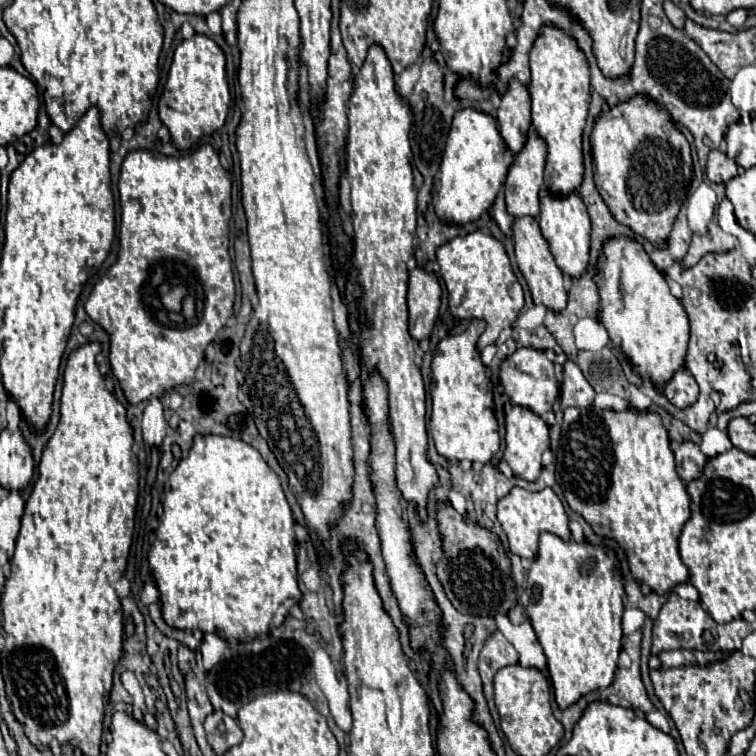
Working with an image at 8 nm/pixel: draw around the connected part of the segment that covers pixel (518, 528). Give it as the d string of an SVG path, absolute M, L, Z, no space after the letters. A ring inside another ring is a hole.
M513 487L503 499L499 499L497 519L509 539L509 551L519 557L533 559L537 555L537 539L539 539L541 531L555 533L555 535L563 537L565 541L571 539L571 531L567 525L567 515L565 515L563 503L551 487L545 487L543 491L527 491L521 487Z

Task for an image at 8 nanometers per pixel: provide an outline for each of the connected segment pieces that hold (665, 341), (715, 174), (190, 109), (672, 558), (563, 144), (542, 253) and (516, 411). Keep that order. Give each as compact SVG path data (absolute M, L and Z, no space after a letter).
M621 235L621 237L609 237L603 243L599 259L597 259L597 273L593 279L597 283L599 299L601 299L599 317L613 345L619 347L629 357L631 365L639 371L643 379L649 379L653 385L667 383L673 377L673 373L683 367L687 341L689 341L689 323L687 323L687 313L681 301L671 293L665 281L665 275L653 265L653 261L649 259L641 243L637 243L631 237Z
M713 149L707 157L705 173L707 173L709 181L713 181L713 183L727 183L731 177L737 175L737 163L733 159L729 159L723 151Z
M205 35L183 41L173 55L169 77L159 99L159 117L169 129L177 149L197 149L201 137L219 131L229 111L229 85L225 77L225 55L217 43Z
M571 407L571 409L565 409L565 419L563 419L563 427L561 427L561 441L559 441L559 449L557 449L555 479L557 479L557 483L559 483L561 491L563 491L569 507L573 511L577 511L579 515L583 515L585 521L593 527L593 531L597 535L611 537L611 539L615 539L625 549L631 573L635 575L635 579L639 583L647 583L657 593L667 593L677 583L683 583L683 581L689 579L689 571L687 571L685 563L679 557L679 543L677 543L679 535L681 535L681 529L683 529L685 521L689 519L689 493L685 489L685 483L679 479L679 475L675 471L675 459L673 459L671 443L669 443L667 429L665 429L659 413L653 413L653 411L635 411L631 407L625 409L625 411L607 411L607 409L597 409L597 407L583 407L583 409L581 407Z
M543 25L529 53L531 83L529 95L533 103L533 127L547 143L545 183L553 195L569 195L579 189L583 179L581 135L589 109L589 63L579 49L575 37L559 27Z
M531 215L517 217L513 221L513 241L515 241L515 257L519 263L521 273L525 275L533 301L535 303L545 303L549 309L559 311L567 305L567 291L565 291L565 281L563 281L563 271L557 267L555 257L551 255L549 243L541 233L539 221Z
M513 405L505 414L505 461L511 465L513 473L527 479L527 471L535 471L535 479L541 475L541 455L549 447L549 425L531 409Z

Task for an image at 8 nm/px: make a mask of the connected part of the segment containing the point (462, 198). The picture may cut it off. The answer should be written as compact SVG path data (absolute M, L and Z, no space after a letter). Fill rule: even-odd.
M473 107L455 113L447 137L439 173L433 179L433 205L443 221L469 223L479 219L493 205L503 187L503 177L511 167L513 153L499 135L497 121Z

